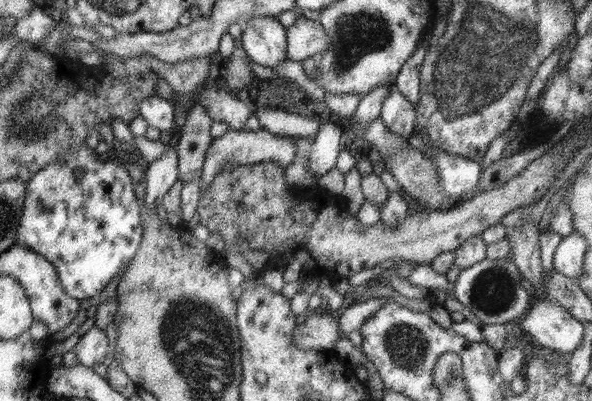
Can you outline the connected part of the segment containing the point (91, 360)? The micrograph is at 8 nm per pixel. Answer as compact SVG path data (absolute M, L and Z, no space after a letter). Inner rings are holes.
M93 326L80 336L75 348L76 361L81 365L103 364L105 355L110 353L109 340L105 330Z

